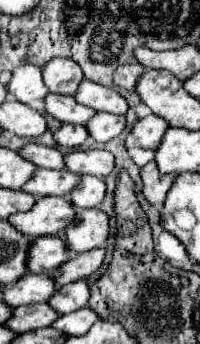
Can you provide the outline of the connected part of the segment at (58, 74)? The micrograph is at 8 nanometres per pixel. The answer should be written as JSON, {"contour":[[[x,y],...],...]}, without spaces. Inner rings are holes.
{"contour":[[[53,58],[43,68],[43,82],[49,88],[49,92],[55,92],[55,94],[73,96],[81,80],[83,80],[81,68],[69,58]]]}

